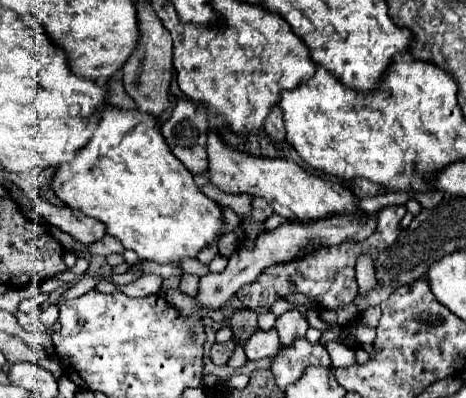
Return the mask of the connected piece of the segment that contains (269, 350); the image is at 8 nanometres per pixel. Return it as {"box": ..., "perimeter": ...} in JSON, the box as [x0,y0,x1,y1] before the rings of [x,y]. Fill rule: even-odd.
{"box":[245,328,281,360],"perimeter":[[[271,328],[267,332],[259,330],[245,344],[245,354],[247,354],[249,360],[273,358],[279,352],[281,352],[281,342],[279,342],[279,336],[277,336],[277,330],[275,328]]]}

